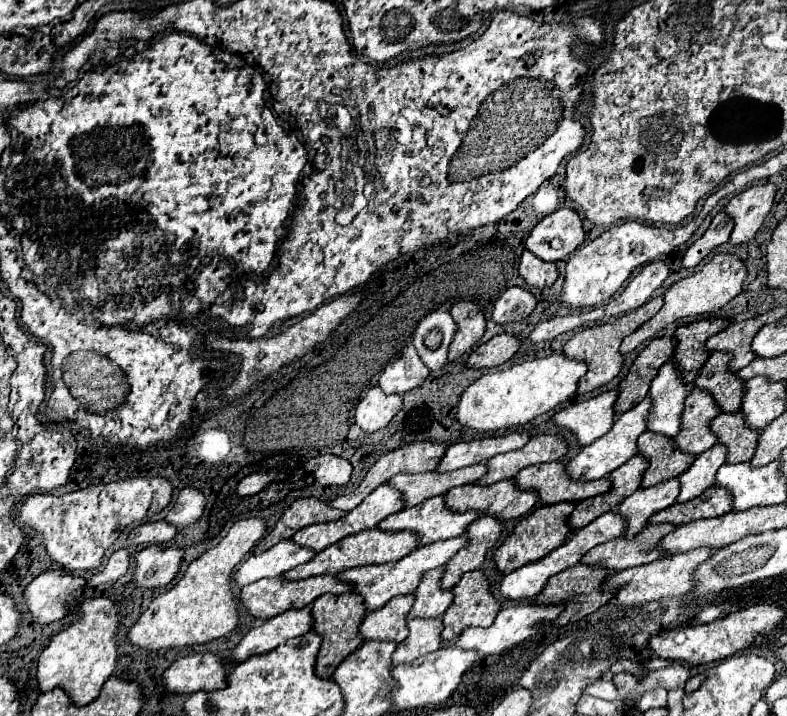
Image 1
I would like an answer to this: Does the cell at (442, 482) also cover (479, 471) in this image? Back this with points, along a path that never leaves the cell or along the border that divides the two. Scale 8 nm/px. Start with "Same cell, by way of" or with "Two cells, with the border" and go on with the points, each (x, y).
Same cell, by way of (461, 478)

